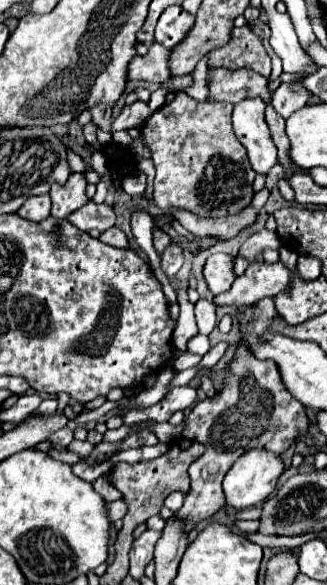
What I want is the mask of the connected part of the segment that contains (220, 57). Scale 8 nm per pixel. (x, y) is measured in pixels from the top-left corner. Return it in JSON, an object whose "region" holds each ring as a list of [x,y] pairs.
{"region":[[[248,26],[234,28],[232,38],[222,48],[210,52],[208,66],[224,66],[224,68],[252,68],[262,76],[270,76],[270,58],[262,48],[262,40],[250,32]]]}

